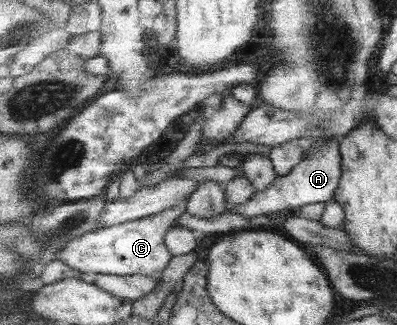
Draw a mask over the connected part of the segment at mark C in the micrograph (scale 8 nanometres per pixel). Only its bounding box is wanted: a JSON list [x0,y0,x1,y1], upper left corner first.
[59,198,189,276]

